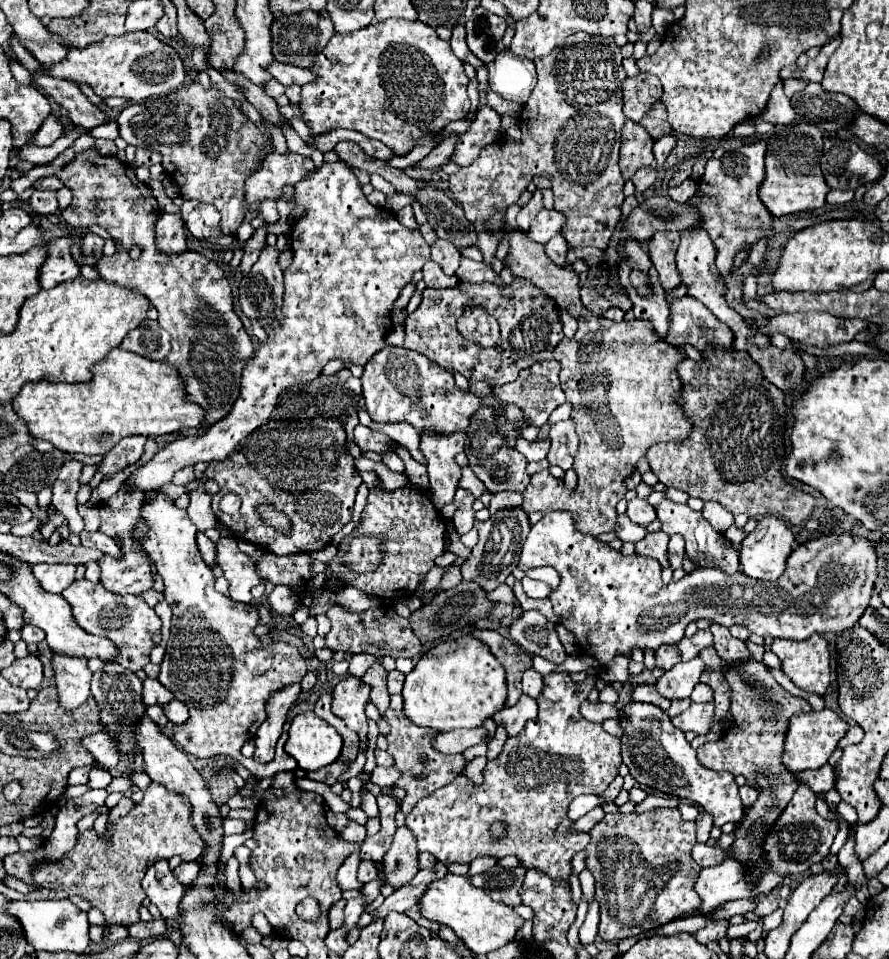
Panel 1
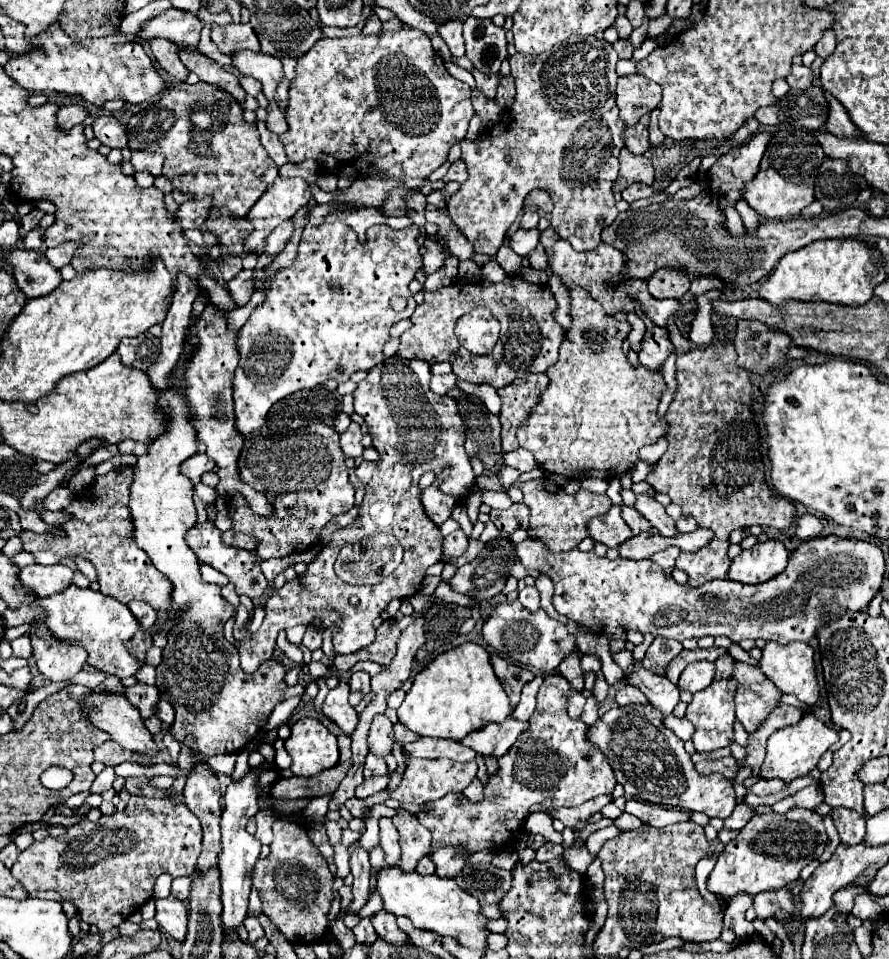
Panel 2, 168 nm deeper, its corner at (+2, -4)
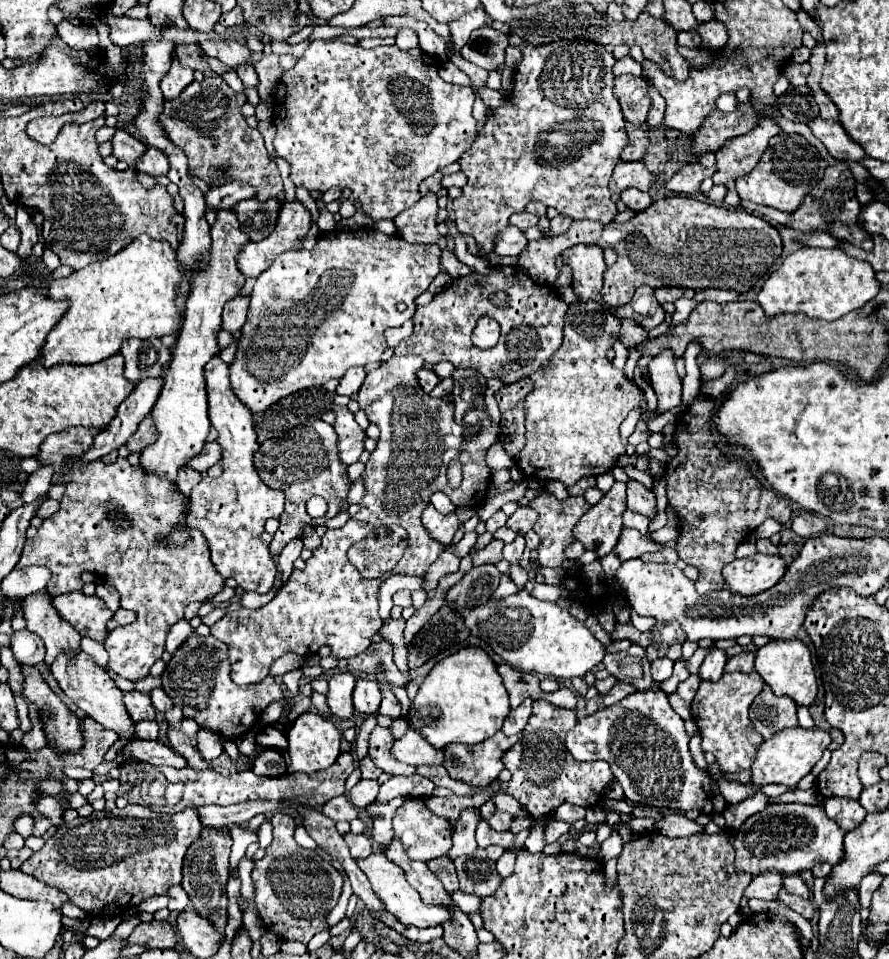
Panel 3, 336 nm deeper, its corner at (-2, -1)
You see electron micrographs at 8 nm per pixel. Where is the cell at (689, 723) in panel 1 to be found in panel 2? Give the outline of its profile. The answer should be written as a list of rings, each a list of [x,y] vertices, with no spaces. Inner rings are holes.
[[[721,679],[713,681],[703,691],[697,691],[693,695],[693,701],[687,707],[685,719],[689,719],[695,725],[693,733],[693,745],[697,751],[713,751],[719,747],[727,747],[733,741],[733,721],[735,721],[735,681],[733,679]]]

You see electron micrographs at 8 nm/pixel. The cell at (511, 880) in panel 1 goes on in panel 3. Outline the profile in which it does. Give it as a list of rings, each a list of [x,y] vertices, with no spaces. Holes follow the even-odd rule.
[[[477,848],[475,856],[455,858],[453,864],[455,864],[463,892],[477,894],[477,896],[489,896],[501,884],[501,878],[495,870],[495,862],[487,856],[483,848]]]

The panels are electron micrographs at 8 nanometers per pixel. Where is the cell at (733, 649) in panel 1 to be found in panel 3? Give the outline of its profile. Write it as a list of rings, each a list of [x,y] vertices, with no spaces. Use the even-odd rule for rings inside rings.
[[[763,688],[763,692],[753,700],[749,718],[753,722],[753,728],[765,740],[769,740],[779,730],[799,726],[797,704],[787,696],[775,696],[771,688]]]

